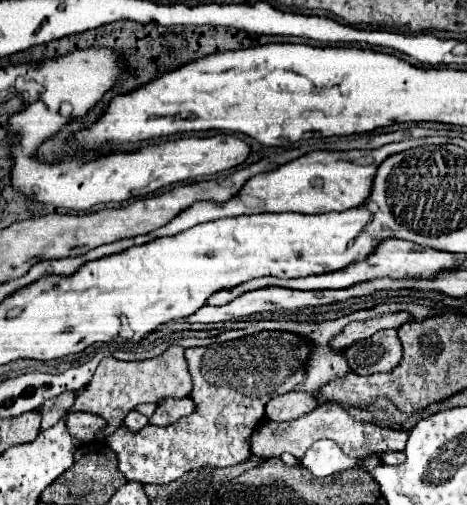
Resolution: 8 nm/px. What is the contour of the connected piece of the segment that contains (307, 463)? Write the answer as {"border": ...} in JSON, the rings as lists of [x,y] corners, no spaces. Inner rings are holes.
{"border":[[[322,439],[307,450],[302,458],[302,465],[314,476],[324,478],[350,467],[360,467],[360,459],[342,453],[342,449],[333,441]]]}

